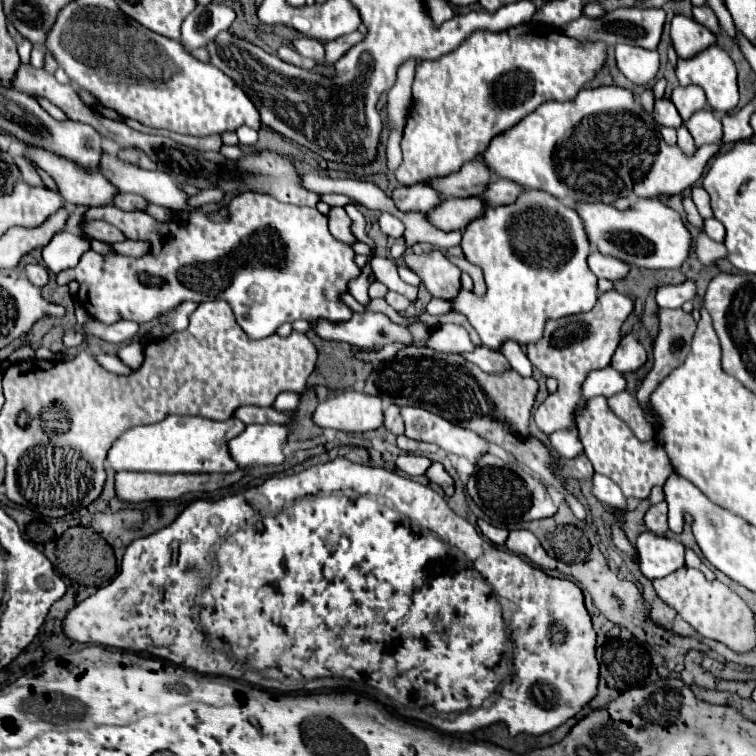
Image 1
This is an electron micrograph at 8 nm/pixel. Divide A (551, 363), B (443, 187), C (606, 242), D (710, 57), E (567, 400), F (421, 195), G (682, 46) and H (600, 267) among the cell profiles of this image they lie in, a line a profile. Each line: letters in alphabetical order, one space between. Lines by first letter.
A E
B
C
D
F
G
H

